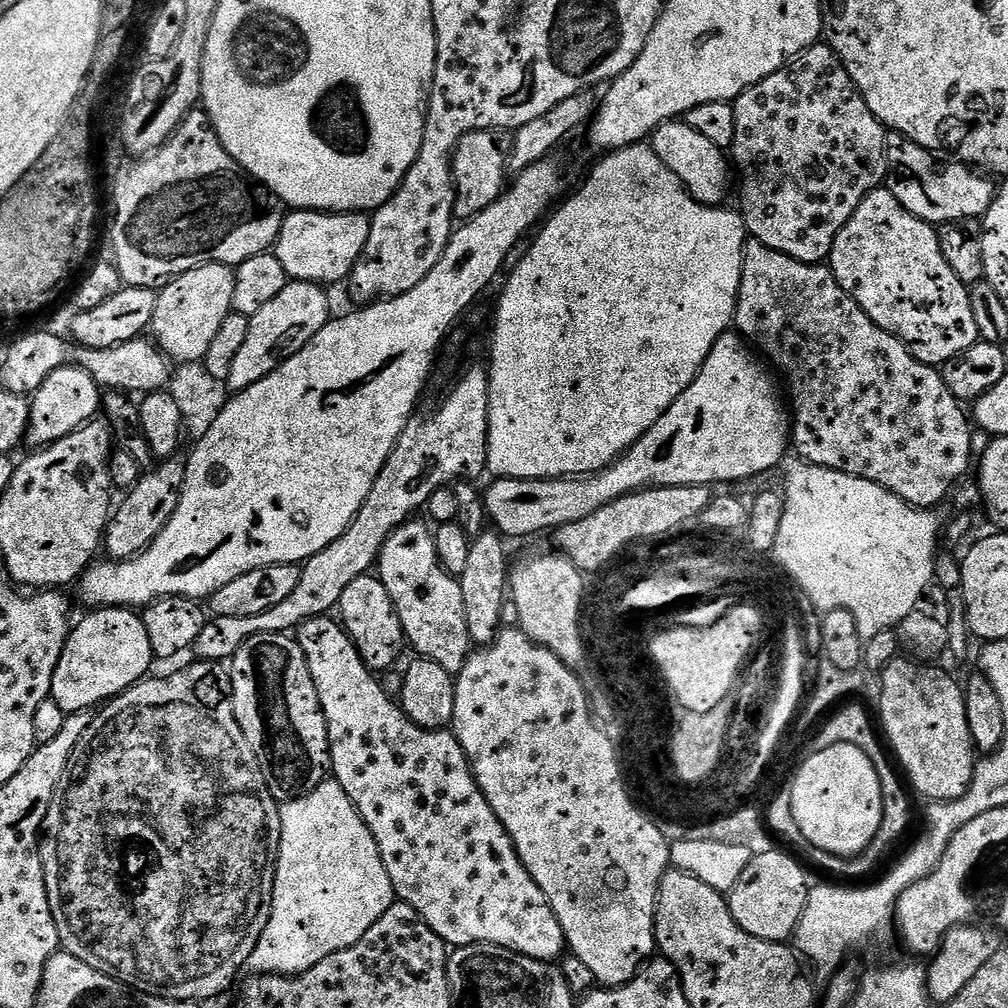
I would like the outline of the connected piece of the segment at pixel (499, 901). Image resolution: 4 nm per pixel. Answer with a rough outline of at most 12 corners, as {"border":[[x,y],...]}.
{"border":[[332,618],[298,629],[331,775],[449,946],[562,926],[448,730]]}

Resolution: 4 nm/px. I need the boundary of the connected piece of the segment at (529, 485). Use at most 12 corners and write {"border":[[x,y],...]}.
{"border":[[735,331],[614,464],[493,479],[505,538],[551,533],[629,492],[781,467],[790,412]]}

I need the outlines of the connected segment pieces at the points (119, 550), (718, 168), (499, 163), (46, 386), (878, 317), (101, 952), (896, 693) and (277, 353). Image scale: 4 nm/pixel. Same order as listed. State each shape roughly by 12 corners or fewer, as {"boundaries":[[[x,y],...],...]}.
{"boundaries":[[[185,461],[145,471],[102,541],[113,561],[147,551],[174,518]],[[679,119],[650,147],[692,199],[725,203],[725,149]],[[487,128],[452,153],[454,213],[472,220],[506,190],[514,136]],[[85,368],[54,370],[30,397],[27,443],[83,428],[102,389]],[[875,188],[830,267],[915,360],[979,340],[940,233]],[[192,662],[107,701],[40,861],[63,951],[212,1000],[280,804]],[[897,658],[880,677],[883,735],[932,802],[968,795],[961,681]],[[293,280],[250,318],[226,381],[254,386],[328,324],[321,285]]]}

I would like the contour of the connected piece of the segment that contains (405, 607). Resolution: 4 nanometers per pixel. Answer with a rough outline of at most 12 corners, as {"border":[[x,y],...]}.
{"border":[[413,518],[385,542],[383,595],[415,655],[455,678],[474,648],[459,579]]}

